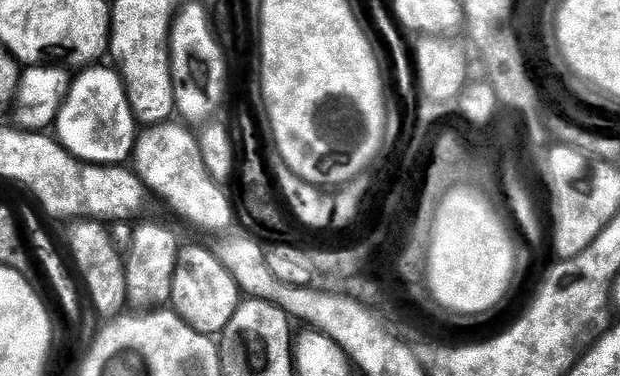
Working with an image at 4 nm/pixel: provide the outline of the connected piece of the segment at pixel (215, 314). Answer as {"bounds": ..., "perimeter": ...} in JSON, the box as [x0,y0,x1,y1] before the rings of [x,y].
{"bounds":[170,243,243,335],"perimeter":[[[187,243],[182,244],[178,251],[170,295],[172,297],[172,312],[180,315],[195,331],[210,335],[220,335],[224,331],[227,323],[231,323],[231,315],[235,315],[237,306],[243,300],[241,288],[235,283],[235,279],[229,268],[225,266],[224,260],[220,256],[217,258],[211,250],[204,249],[201,245],[187,245]]]}

